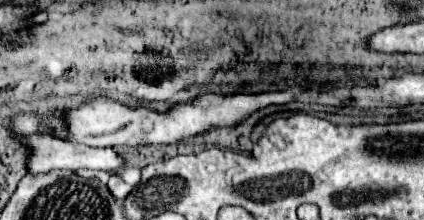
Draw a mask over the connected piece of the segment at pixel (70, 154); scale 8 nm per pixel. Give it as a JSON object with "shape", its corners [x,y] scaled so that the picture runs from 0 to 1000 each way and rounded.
{"shape":[[[71,614],[57,623],[52,650],[61,650],[75,677],[75,705],[66,723],[66,777],[71,786],[113,786],[127,768],[160,768],[160,777],[184,777],[184,768],[236,768],[236,777],[278,777],[297,750],[292,714],[278,705],[264,668],[208,668],[208,659],[184,659],[184,650],[160,650],[123,623],[94,623],[94,614]]]}

